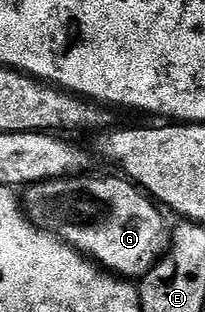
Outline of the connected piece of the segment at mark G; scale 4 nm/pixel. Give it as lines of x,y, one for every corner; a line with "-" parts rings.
118,174
94,175
65,176
29,185
21,193
20,203
33,224
54,233
58,239
90,257
107,272
123,278
141,278
152,270
156,261
167,255
172,235
171,225
166,225
166,220
162,217
163,209
147,193
141,191
137,184

